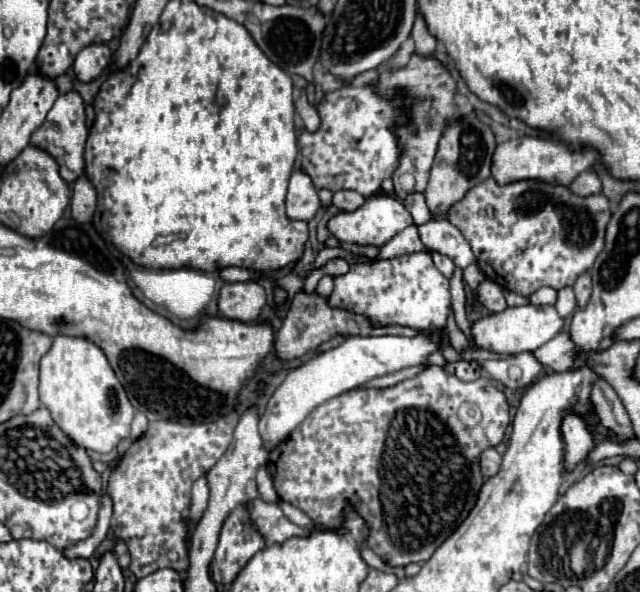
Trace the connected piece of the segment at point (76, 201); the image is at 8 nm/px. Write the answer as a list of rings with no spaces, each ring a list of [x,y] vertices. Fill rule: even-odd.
[[[81,175],[73,185],[73,199],[71,199],[71,213],[77,223],[89,223],[95,213],[95,201],[97,193],[91,185],[91,181]]]

